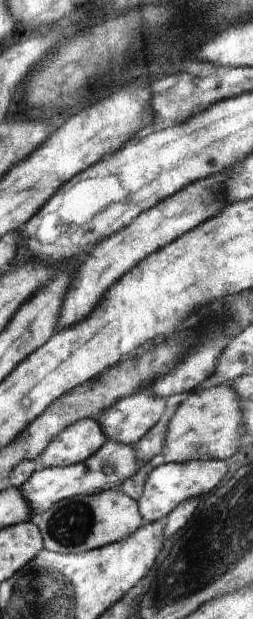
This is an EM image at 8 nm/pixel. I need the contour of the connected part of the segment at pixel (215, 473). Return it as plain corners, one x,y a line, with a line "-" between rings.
191,459
182,463
167,463
155,467
148,472
143,492
138,498
139,509
143,514
145,523
157,522
159,519
165,519
173,510
184,500
200,497
223,480
227,474
227,464
223,460
199,460

